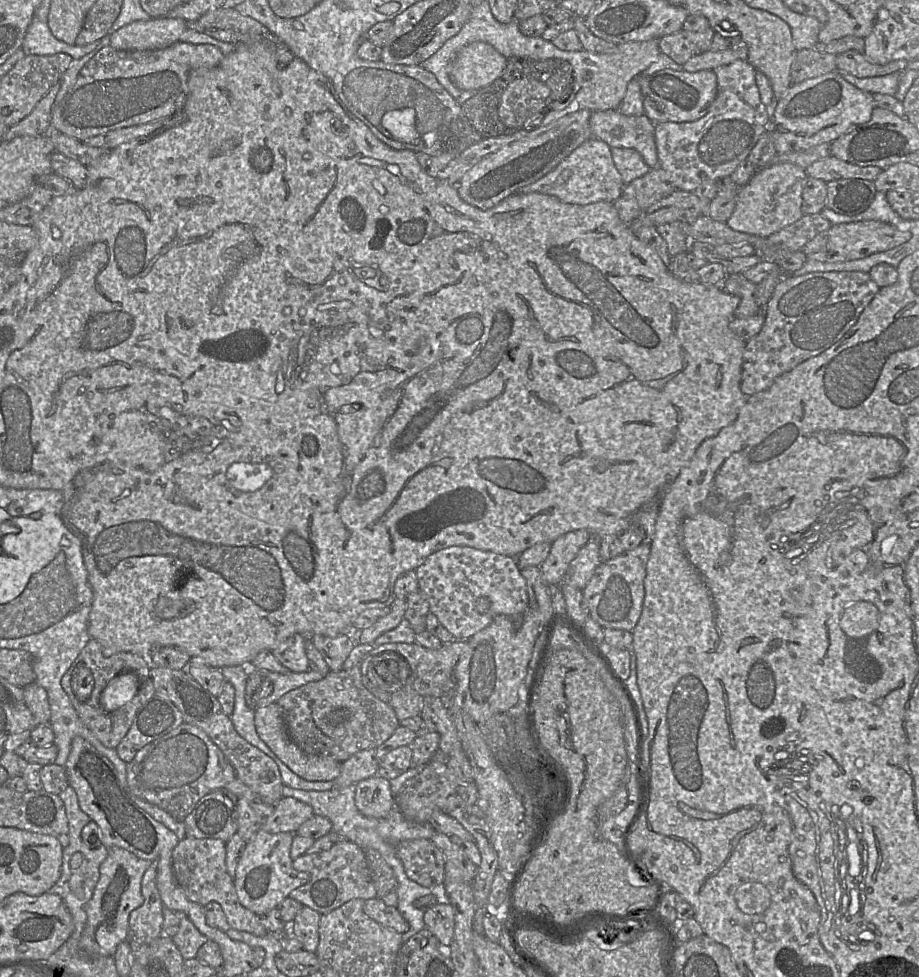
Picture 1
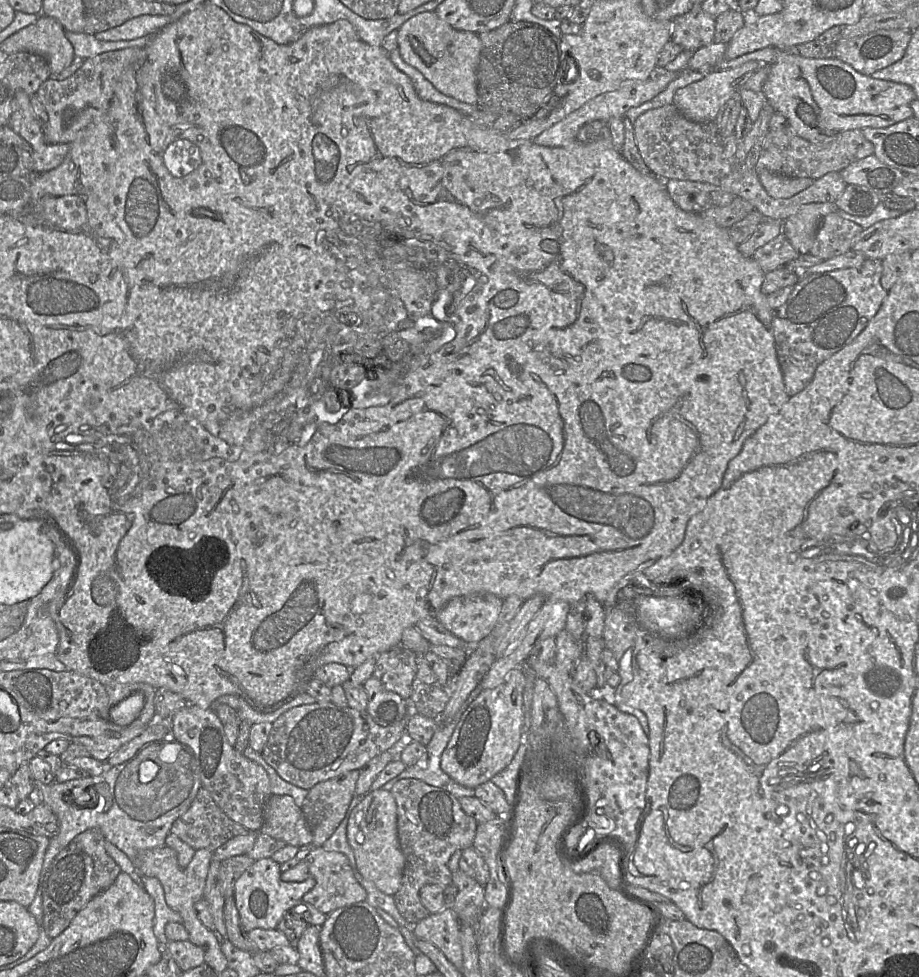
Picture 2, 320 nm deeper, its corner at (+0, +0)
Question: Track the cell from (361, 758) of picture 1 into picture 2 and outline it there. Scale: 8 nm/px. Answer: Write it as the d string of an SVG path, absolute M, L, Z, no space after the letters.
M352 770L308 790L301 810L313 835L313 847L322 847L342 822L355 795L358 777L359 770Z

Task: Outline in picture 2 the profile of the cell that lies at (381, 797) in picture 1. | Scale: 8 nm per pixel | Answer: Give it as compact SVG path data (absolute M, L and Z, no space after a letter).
M390 790L369 791L350 814L347 840L351 846L358 871L383 893L394 895L400 888L405 857L397 832L397 805Z

